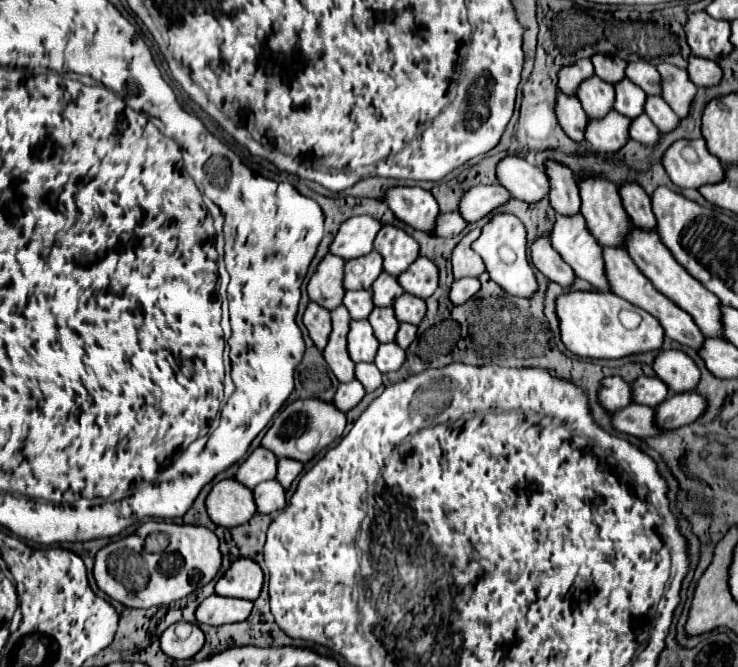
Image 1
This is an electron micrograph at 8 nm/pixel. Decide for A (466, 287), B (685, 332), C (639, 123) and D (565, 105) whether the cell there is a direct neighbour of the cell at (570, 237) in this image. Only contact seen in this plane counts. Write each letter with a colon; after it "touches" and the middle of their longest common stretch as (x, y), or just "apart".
A: apart
B: touches (603, 270)
C: apart
D: apart

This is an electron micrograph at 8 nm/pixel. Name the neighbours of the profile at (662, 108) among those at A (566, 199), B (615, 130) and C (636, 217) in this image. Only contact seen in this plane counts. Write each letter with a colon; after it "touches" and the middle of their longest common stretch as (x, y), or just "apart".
A: apart
B: apart
C: apart

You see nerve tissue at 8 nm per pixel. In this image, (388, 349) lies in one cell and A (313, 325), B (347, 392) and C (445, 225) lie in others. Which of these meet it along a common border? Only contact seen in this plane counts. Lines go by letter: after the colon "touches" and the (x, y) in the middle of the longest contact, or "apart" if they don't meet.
A: apart
B: apart
C: apart

